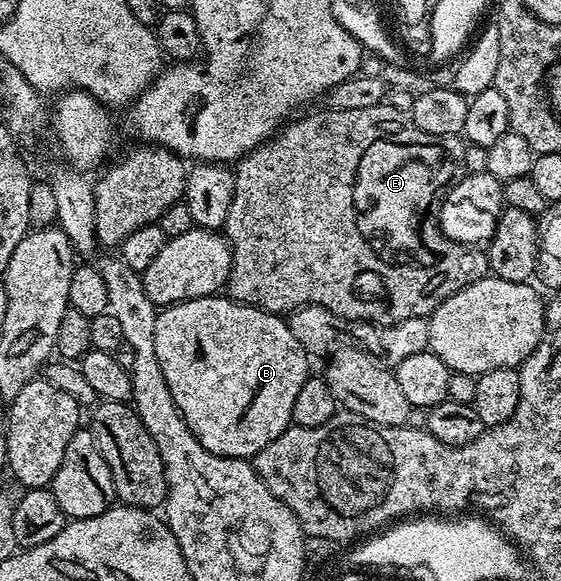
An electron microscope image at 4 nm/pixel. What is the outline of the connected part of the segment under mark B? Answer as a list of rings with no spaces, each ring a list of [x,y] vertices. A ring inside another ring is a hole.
[[[224,294],[215,296],[203,296],[193,300],[184,300],[181,304],[170,304],[161,307],[156,314],[154,326],[154,351],[158,354],[158,366],[162,366],[162,374],[166,374],[166,386],[170,386],[170,394],[174,394],[174,402],[186,422],[186,426],[202,442],[206,450],[210,450],[215,456],[235,456],[237,458],[254,458],[274,438],[278,438],[292,424],[292,411],[294,410],[294,398],[298,398],[298,390],[308,381],[310,369],[310,357],[304,348],[290,334],[287,323],[279,315],[271,312],[263,312],[260,308],[252,308],[248,304],[239,304],[238,301]]]

